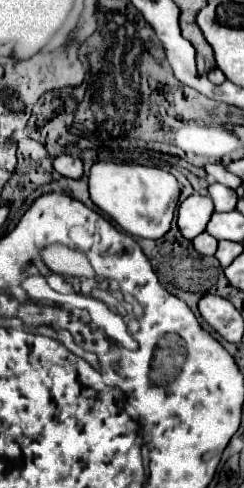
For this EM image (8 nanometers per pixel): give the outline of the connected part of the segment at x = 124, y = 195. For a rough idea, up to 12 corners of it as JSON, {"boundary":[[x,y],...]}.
{"boundary":[[94,163],[90,199],[126,233],[160,239],[178,207],[168,171]]}

